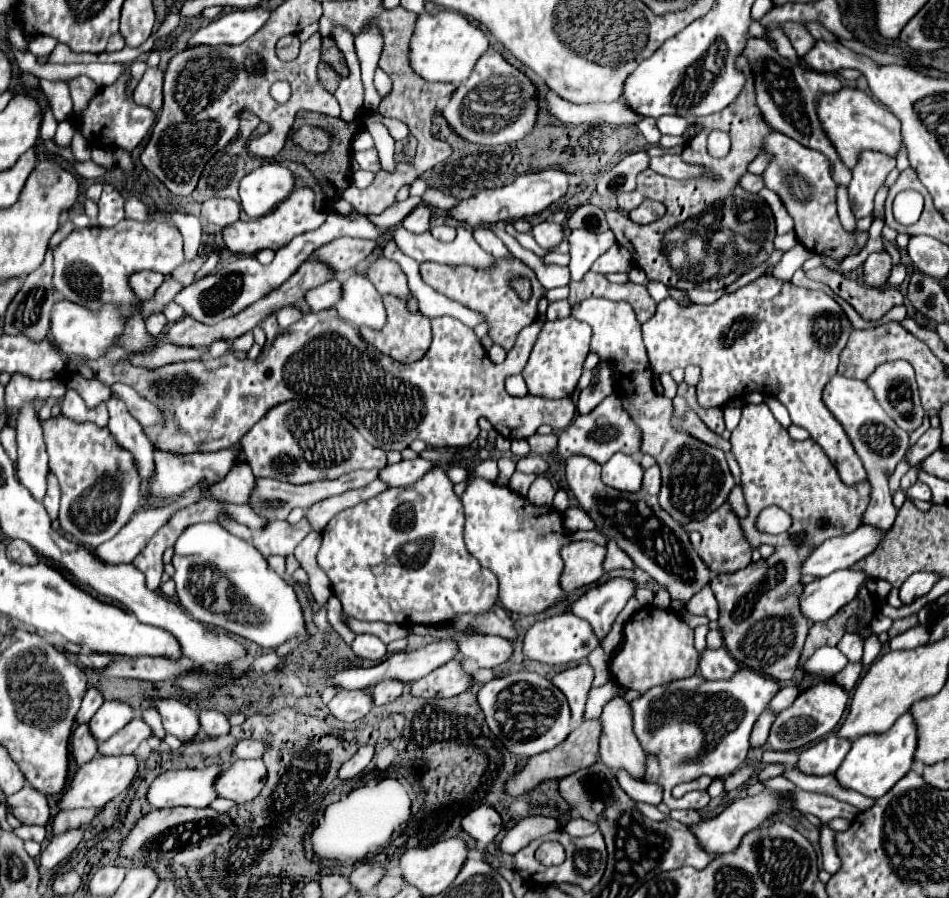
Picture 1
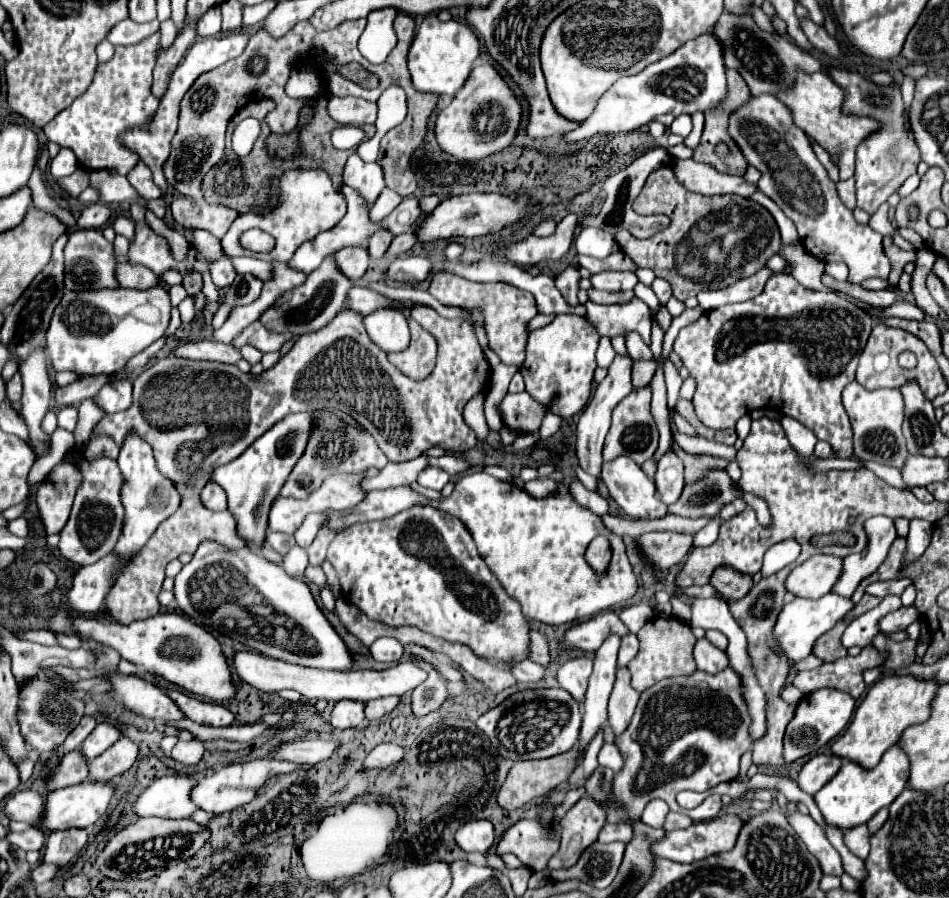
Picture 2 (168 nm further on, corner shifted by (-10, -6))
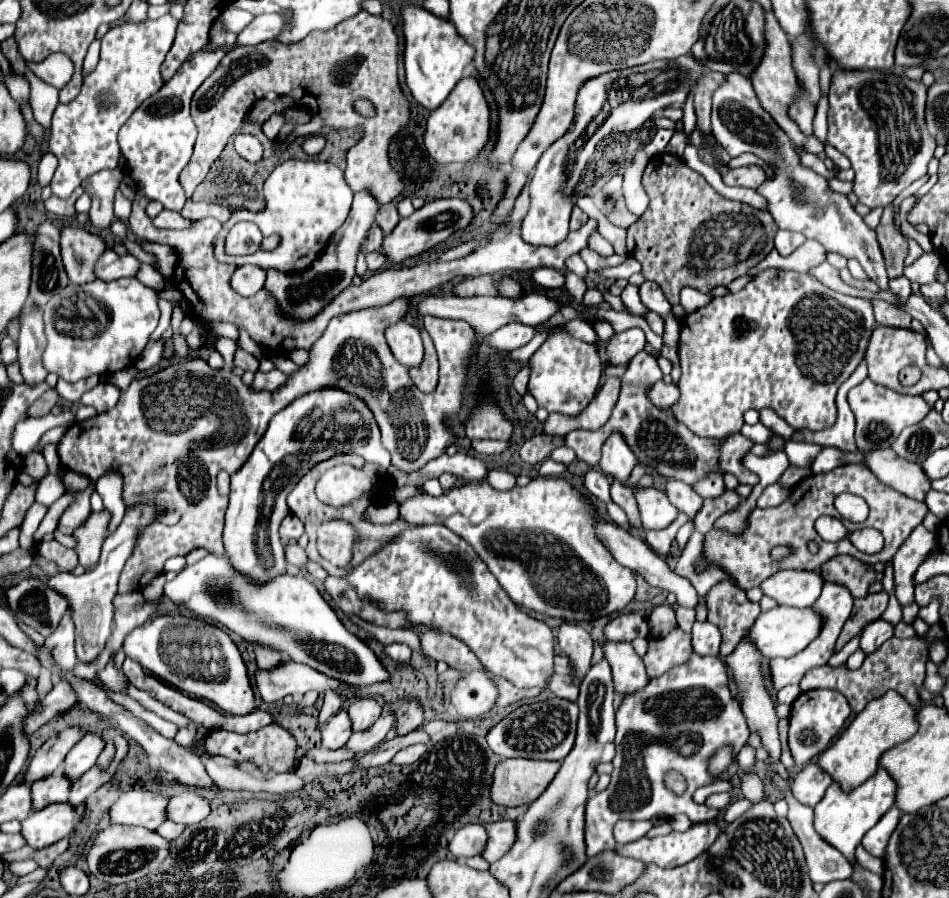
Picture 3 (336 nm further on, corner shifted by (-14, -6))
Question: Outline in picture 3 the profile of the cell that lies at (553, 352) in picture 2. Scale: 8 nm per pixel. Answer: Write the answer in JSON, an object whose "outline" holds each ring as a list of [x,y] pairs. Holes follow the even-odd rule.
{"outline":[[[554,331],[532,355],[530,365],[530,393],[534,395],[538,407],[544,407],[548,413],[580,415],[596,395],[600,383],[600,355],[590,343],[572,339],[564,331]]]}

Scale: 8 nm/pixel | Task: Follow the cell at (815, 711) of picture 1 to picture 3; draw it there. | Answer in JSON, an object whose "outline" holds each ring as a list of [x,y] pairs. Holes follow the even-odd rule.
{"outline":[[[812,689],[800,693],[800,697],[792,703],[790,731],[788,731],[788,745],[798,769],[816,759],[832,743],[832,739],[840,733],[850,713],[852,711],[846,697],[836,689]]]}

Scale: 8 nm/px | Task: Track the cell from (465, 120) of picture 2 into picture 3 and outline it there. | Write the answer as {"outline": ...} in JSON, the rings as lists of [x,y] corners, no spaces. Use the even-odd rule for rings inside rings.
{"outline":[[[462,79],[450,97],[430,113],[424,129],[424,147],[426,155],[440,165],[446,163],[464,163],[478,155],[486,145],[490,135],[490,111],[484,99],[484,93],[476,79]]]}

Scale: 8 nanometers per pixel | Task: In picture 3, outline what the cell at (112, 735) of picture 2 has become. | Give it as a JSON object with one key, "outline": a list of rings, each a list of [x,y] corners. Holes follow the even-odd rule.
{"outline":[[[84,735],[68,753],[68,757],[64,759],[64,767],[62,773],[64,777],[68,777],[70,781],[80,779],[88,769],[94,767],[98,755],[104,749],[104,741],[100,735]]]}

